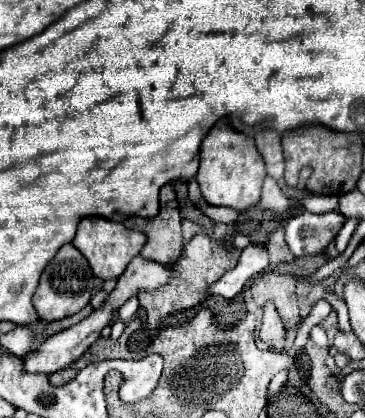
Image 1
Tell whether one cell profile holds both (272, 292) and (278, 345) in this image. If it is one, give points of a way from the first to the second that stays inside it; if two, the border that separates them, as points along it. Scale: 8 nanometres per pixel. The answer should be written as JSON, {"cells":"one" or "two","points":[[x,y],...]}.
{"cells":"two","points":[[263,308],[267,303],[272,303],[273,307],[276,307],[276,310],[278,311],[280,318],[282,319],[283,325],[287,330]]}

